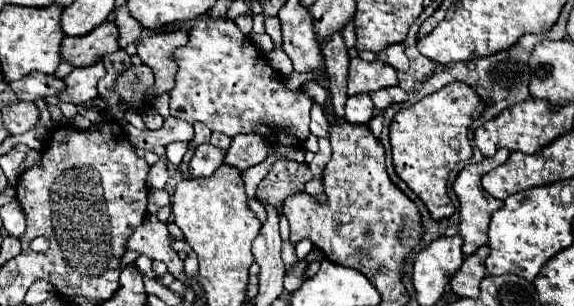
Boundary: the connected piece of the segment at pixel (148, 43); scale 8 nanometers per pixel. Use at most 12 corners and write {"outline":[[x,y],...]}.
{"outline":[[185,30],[147,36],[137,54],[155,72],[151,98],[175,86],[175,48],[189,42]]}

